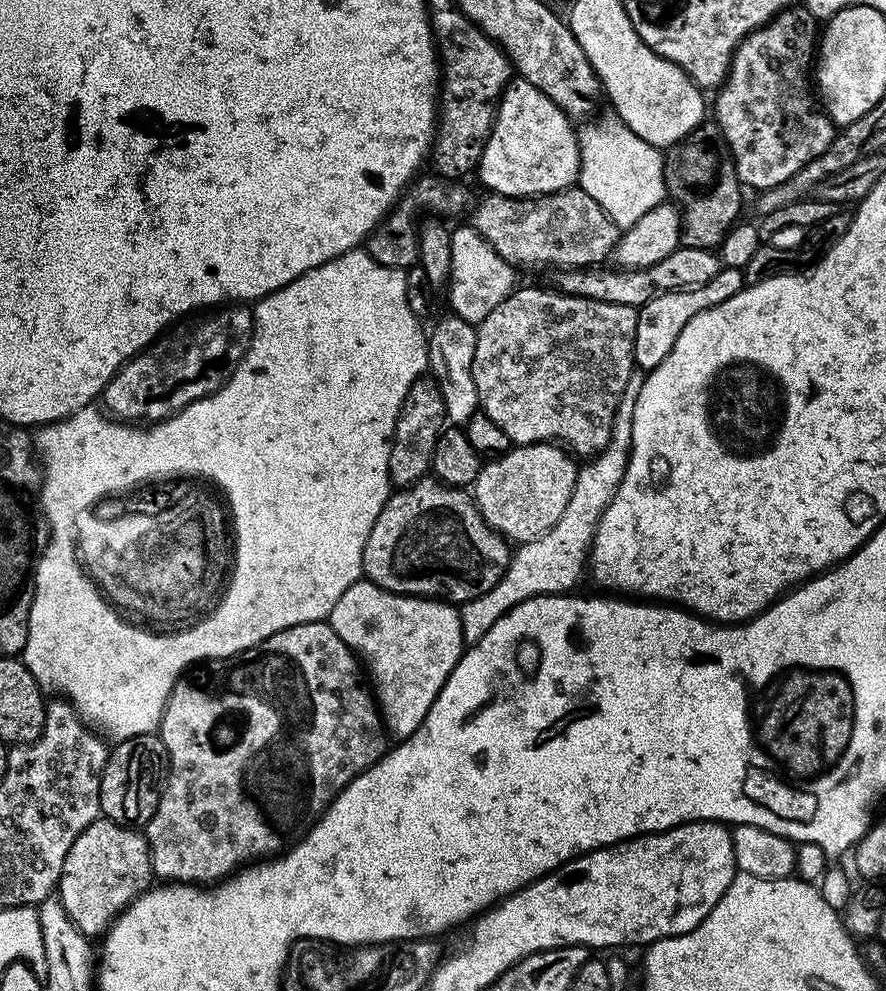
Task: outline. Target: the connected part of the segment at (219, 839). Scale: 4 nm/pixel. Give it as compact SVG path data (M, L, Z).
M324 620L295 624L286 630L275 632L270 638L266 638L252 648L247 648L237 656L210 660L189 668L177 680L172 693L168 696L164 716L160 719L158 735L168 751L168 783L165 784L158 806L146 825L152 871L161 881L197 886L211 886L221 880L229 879L237 870L253 862L281 855L286 846L291 845L301 835L302 828L296 824L304 824L303 826L315 824L331 806L333 798L354 777L377 764L390 748L384 721L373 693L366 683L366 676L357 653L348 648L346 642L338 638L332 625Z

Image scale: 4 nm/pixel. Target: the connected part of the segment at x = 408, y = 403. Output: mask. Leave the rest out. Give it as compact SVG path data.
M435 379L416 380L402 402L402 410L398 414L398 422L392 435L388 479L397 489L408 488L429 475L434 446L446 427L447 419L446 402L442 402L442 390Z

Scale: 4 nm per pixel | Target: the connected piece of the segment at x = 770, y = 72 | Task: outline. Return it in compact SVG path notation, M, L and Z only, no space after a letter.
M793 6L777 14L775 20L750 32L732 55L728 76L715 93L714 123L722 130L730 146L736 173L745 189L763 190L786 182L798 174L806 162L818 158L818 154L822 154L822 150L826 150L826 146L830 146L836 136L837 125L832 123L814 91L814 57L817 52L816 17L808 13L807 7Z

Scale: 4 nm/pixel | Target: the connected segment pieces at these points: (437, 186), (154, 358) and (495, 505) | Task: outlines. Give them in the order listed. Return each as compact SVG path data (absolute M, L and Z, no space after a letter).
M435 174L421 175L396 201L392 211L381 220L379 226L372 231L366 241L366 251L374 262L378 262L387 268L407 270L419 261L418 254L418 225L425 215L424 208L436 218L449 218L448 216L460 216L469 211L474 204L474 195L467 188L467 183L454 180L445 180L444 177Z
M220 306L169 327L119 368L116 377L105 386L102 401L107 415L121 422L166 420L190 406L190 402L214 395L247 354L253 323L251 307Z
M559 443L518 444L506 454L489 459L470 491L476 509L495 532L517 545L529 544L562 518L570 494L574 494L577 471L573 453Z

